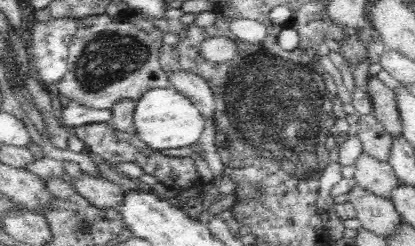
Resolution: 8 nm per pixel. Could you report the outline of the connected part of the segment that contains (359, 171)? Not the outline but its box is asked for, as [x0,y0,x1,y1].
[353,151,399,198]

